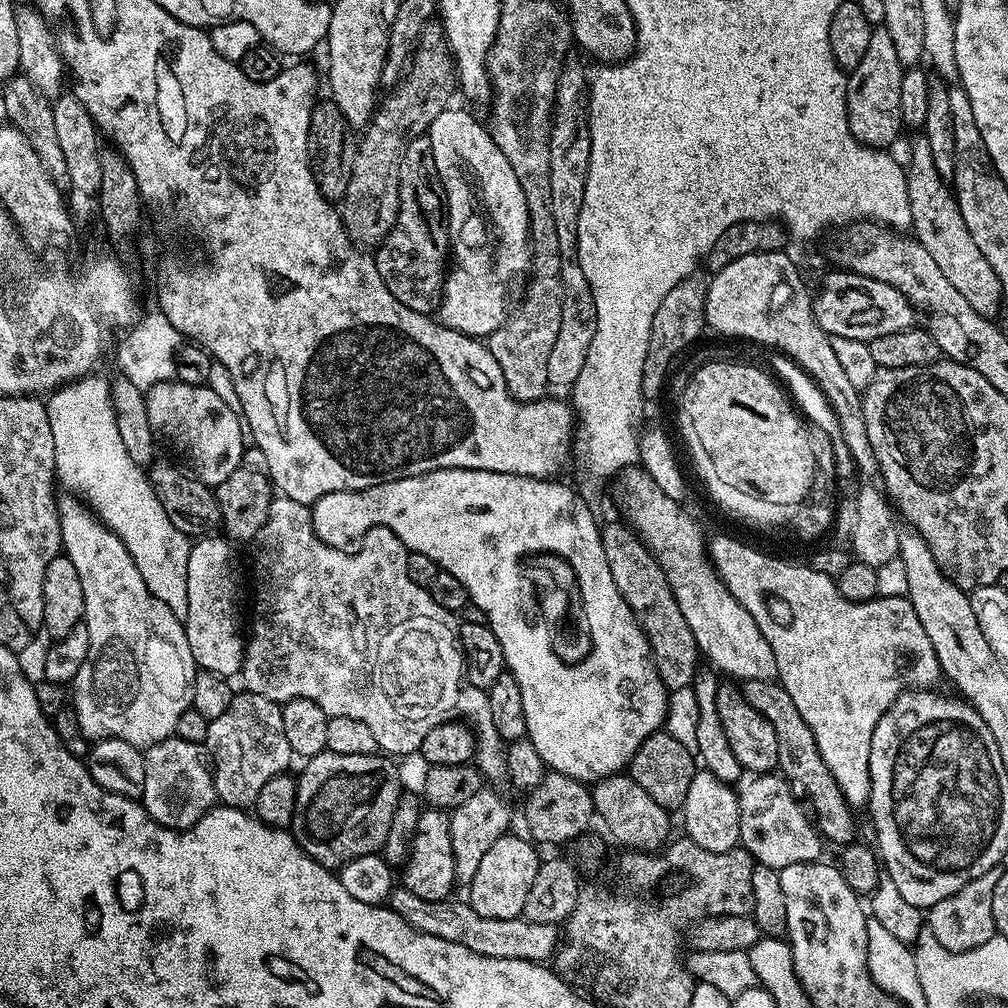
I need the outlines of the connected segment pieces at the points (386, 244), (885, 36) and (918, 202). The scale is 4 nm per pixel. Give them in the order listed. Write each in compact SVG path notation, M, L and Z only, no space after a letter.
M420 134L417 140L409 139L404 145L401 158L400 174L400 208L397 210L396 223L379 241L380 249L374 252L374 259L378 266L378 274L382 274L382 282L406 306L415 312L432 314L437 311L432 298L444 299L444 283L446 267L444 263L450 260L450 237L448 234L448 217L444 202L444 187L440 181L438 170L434 166L434 154L427 135Z
M882 26L873 27L870 34L870 43L866 46L866 54L862 57L862 62L858 62L856 68L851 69L848 76L848 120L850 130L854 138L864 147L873 150L884 150L896 140L896 135L902 129L900 118L900 106L905 99L904 96L904 75L906 69L898 62L898 53L894 50L894 42L890 39L890 34Z
M925 138L918 139L910 148L912 162L907 165L909 206L912 214L912 230L920 245L928 252L928 259L942 274L946 274L950 286L970 302L974 311L985 318L996 318L1000 312L1000 299L1006 293L1000 288L998 274L986 262L982 250L974 242L972 232L966 230L960 204L949 181L940 176L934 158L931 157L930 143Z

